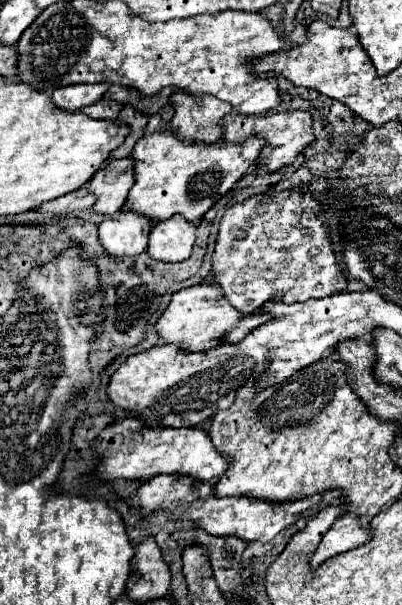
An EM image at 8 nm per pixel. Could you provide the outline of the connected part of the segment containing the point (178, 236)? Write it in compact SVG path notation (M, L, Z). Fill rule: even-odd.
M183 216L157 222L149 236L149 256L161 262L183 262L191 256L197 226Z

